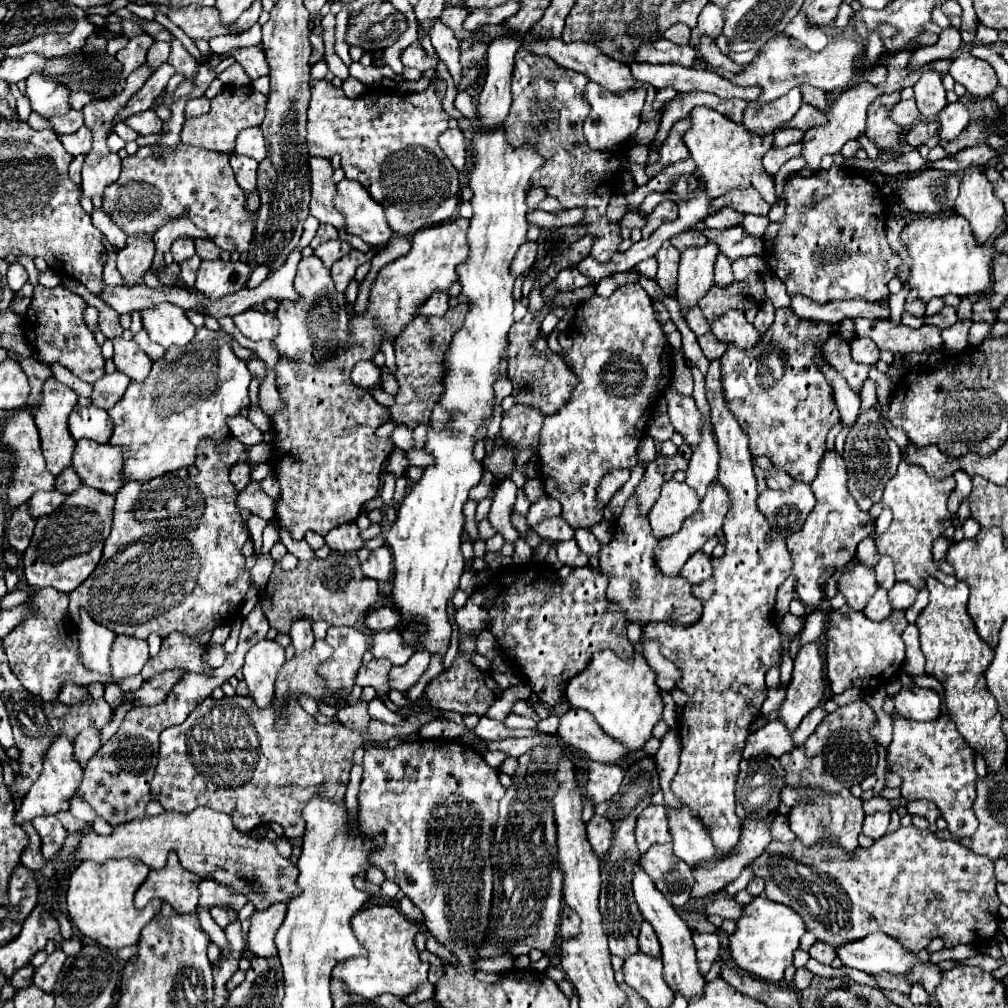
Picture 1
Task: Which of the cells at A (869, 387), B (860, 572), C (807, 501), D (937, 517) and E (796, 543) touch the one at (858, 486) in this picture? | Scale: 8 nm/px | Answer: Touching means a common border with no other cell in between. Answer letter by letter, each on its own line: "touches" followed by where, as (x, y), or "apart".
A: touches (867, 409)
B: apart
C: apart
D: touches (890, 480)
E: touches (847, 487)

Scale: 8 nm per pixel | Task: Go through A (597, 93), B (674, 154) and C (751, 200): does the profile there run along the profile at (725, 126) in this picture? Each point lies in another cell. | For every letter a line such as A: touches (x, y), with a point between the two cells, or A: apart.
A: apart
B: touches (683, 140)
C: touches (746, 187)

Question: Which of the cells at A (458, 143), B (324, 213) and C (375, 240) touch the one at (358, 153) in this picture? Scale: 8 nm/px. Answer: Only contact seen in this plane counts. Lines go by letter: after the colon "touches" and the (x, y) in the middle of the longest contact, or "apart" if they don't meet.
A: touches (443, 151)
B: touches (320, 157)
C: touches (376, 201)

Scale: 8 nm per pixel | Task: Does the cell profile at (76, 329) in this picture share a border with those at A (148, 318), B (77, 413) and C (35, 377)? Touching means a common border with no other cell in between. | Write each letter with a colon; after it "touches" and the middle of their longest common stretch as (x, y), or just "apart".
A: apart
B: apart
C: touches (40, 361)

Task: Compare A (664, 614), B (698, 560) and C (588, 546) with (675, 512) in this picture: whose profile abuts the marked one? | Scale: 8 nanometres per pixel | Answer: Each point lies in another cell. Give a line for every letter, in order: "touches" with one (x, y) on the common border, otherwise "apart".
A: touches (651, 527)
B: apart
C: apart

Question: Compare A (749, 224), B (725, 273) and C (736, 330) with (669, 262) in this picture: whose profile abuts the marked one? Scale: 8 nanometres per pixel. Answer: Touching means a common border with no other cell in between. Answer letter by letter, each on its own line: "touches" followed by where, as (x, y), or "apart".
A: apart
B: apart
C: apart

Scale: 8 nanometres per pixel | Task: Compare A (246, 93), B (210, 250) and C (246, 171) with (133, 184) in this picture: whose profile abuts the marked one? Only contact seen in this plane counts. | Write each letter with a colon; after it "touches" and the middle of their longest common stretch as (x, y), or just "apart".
A: touches (205, 148)
B: touches (215, 244)
C: touches (235, 177)

